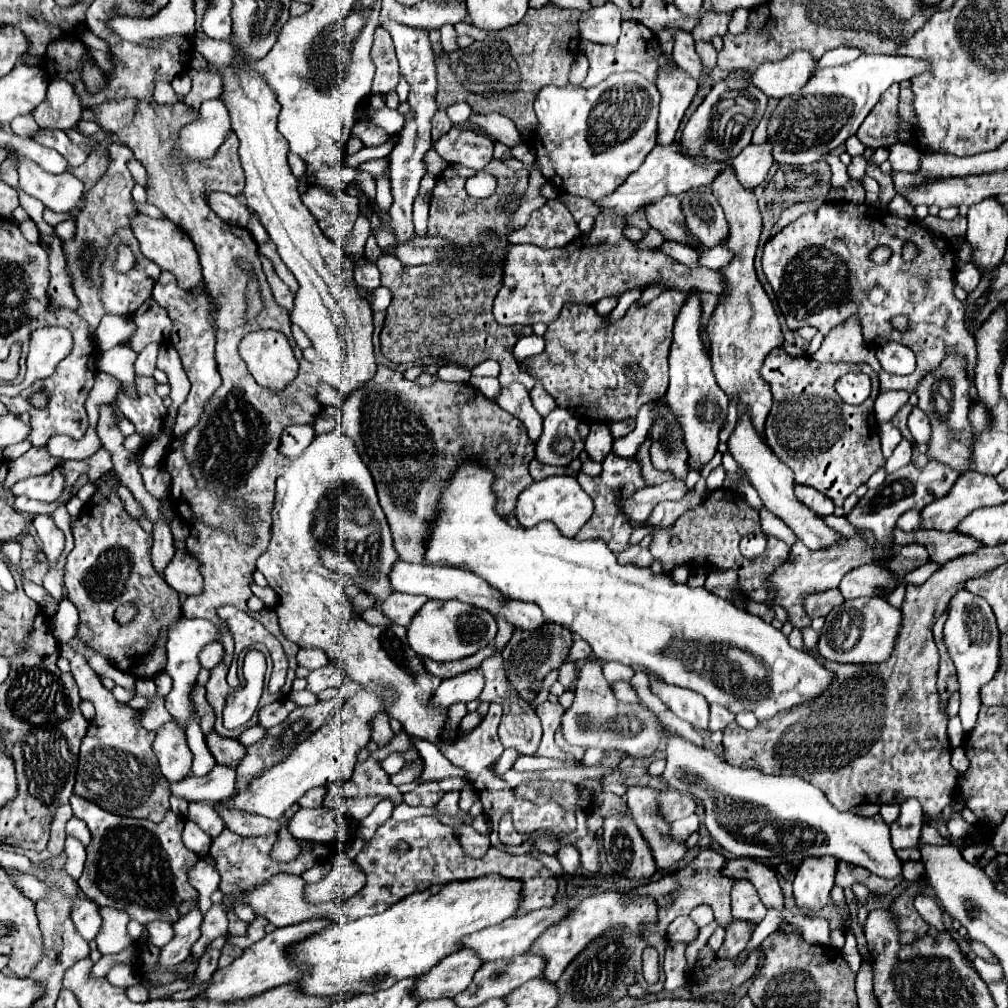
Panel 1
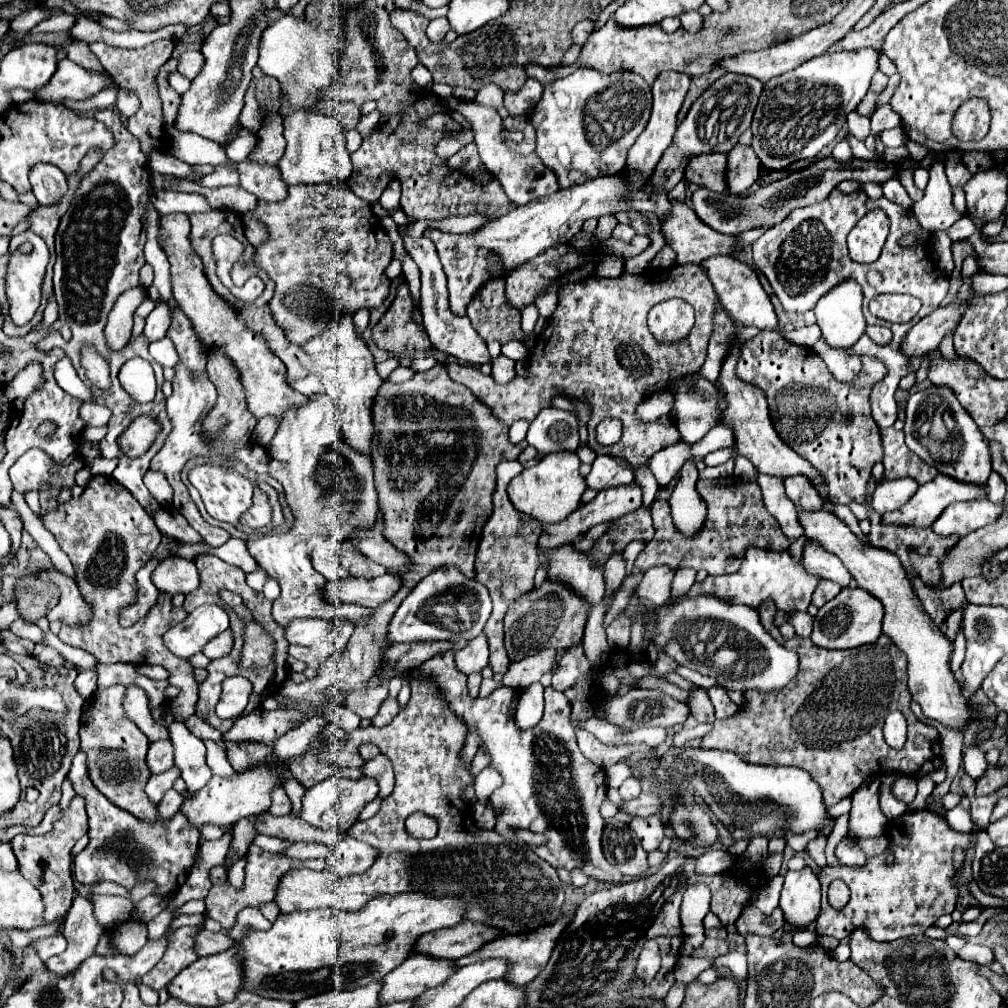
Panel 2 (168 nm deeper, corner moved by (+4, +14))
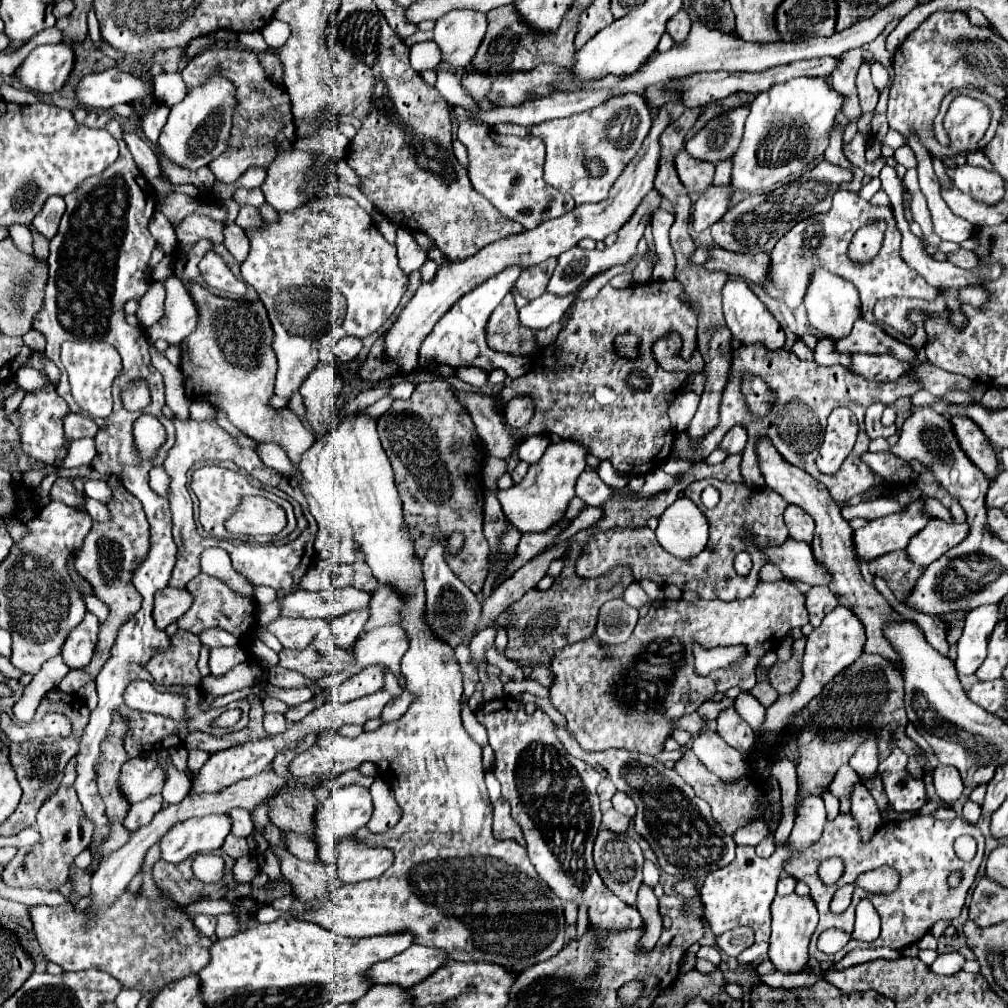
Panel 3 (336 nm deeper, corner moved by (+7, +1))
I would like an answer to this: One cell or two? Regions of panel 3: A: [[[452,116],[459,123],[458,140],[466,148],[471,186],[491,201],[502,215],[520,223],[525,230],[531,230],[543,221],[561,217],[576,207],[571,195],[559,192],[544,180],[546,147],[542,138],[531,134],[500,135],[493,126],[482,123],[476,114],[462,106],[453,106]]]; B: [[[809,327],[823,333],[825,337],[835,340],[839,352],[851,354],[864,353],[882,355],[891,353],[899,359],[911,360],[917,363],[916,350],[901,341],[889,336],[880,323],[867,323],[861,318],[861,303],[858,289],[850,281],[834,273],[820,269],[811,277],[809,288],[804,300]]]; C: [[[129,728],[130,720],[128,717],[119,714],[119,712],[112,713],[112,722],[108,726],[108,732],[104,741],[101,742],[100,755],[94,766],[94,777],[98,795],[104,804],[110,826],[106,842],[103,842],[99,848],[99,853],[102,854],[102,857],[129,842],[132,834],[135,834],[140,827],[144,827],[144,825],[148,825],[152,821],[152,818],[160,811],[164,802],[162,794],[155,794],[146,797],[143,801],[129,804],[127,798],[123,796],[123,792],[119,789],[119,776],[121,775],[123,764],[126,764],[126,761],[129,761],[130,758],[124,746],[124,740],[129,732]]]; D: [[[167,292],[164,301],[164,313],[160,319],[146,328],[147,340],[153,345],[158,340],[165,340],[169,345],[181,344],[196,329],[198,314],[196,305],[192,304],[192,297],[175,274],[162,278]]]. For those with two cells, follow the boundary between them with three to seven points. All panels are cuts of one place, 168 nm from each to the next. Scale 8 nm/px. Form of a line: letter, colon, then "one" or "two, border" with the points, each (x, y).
A: one
B: two, border (860, 318), (853, 324), (847, 336), (835, 340)
C: two, border (131, 804), (123, 823), (132, 833)
D: one

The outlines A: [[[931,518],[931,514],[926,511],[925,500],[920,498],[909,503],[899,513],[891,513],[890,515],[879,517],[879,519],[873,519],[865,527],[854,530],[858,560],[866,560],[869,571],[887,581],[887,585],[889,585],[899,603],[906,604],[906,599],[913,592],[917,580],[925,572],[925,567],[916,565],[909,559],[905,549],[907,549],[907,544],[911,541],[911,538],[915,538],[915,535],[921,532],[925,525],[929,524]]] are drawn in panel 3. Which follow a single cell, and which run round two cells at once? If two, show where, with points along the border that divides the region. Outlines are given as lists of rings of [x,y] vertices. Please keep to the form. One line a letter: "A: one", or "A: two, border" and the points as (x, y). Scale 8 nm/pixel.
A: two, border (904, 550), (891, 550), (875, 556), (868, 562)

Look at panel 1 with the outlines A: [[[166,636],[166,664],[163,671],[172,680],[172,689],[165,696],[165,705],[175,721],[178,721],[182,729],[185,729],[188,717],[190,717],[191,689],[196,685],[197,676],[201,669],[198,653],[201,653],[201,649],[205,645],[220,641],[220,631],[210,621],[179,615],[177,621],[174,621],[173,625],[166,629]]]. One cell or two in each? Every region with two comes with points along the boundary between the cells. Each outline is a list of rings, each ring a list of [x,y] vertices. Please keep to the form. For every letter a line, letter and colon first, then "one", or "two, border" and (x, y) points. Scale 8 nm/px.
A: one

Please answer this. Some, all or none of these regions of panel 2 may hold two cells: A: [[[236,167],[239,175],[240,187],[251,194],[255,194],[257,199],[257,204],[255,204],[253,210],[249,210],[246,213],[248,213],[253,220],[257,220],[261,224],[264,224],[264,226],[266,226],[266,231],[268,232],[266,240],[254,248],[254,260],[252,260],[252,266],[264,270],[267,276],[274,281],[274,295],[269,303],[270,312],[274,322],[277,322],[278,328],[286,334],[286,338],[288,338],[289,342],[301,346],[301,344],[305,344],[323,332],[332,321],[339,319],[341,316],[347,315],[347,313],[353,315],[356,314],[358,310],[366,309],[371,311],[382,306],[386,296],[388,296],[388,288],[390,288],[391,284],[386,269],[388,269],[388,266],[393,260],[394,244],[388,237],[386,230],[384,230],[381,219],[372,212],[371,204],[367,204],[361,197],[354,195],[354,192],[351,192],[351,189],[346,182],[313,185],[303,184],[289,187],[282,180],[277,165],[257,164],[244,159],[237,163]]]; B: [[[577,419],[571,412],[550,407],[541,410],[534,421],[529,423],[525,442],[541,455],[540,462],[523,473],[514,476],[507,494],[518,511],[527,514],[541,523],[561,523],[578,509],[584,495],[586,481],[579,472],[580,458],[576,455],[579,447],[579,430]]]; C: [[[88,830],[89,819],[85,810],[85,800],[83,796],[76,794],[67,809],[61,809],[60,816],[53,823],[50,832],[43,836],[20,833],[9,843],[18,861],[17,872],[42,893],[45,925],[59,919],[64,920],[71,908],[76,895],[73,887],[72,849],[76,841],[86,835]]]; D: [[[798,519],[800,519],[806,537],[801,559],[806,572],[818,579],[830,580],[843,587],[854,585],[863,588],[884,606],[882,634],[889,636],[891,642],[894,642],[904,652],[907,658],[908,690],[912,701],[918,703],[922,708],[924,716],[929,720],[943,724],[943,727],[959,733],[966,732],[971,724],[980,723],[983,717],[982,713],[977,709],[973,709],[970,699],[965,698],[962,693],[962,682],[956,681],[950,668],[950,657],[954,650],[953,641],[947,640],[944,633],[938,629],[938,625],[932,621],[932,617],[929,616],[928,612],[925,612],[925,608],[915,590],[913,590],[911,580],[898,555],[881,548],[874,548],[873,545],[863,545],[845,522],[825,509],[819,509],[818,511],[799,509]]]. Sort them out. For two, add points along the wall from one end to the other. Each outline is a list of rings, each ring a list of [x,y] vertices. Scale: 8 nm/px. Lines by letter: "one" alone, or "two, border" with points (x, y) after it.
A: two, border (288, 186), (286, 196), (279, 201), (257, 199)
B: two, border (575, 451), (561, 450), (541, 455)
C: one
D: two, border (806, 539), (813, 539), (831, 551), (849, 572), (853, 584)

